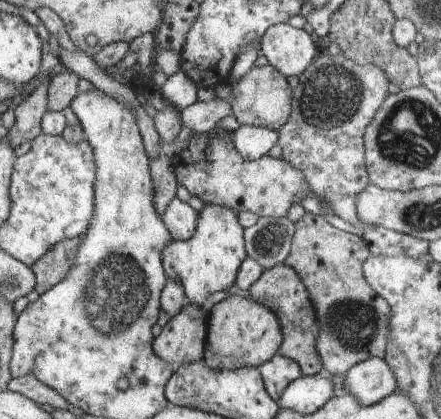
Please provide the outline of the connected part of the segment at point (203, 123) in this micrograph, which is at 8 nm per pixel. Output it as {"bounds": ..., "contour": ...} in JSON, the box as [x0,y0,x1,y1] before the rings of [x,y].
{"bounds":[179,99,233,131],"contour":[[[200,99],[179,112],[181,122],[193,131],[212,130],[220,119],[233,114],[230,102],[212,99],[206,102]]]}

